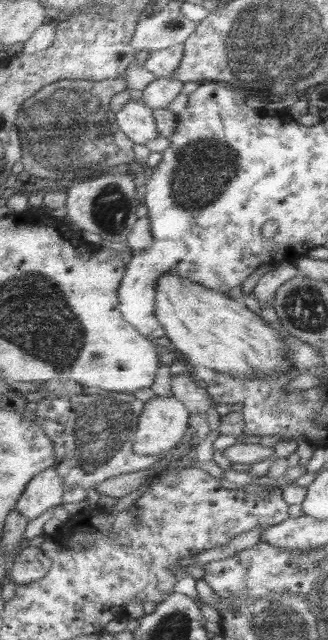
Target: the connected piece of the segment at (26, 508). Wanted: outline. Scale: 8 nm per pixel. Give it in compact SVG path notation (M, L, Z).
M58 464L40 472L27 486L16 508L29 517L41 516L54 506L63 504L63 494L68 489L66 481L59 475Z

